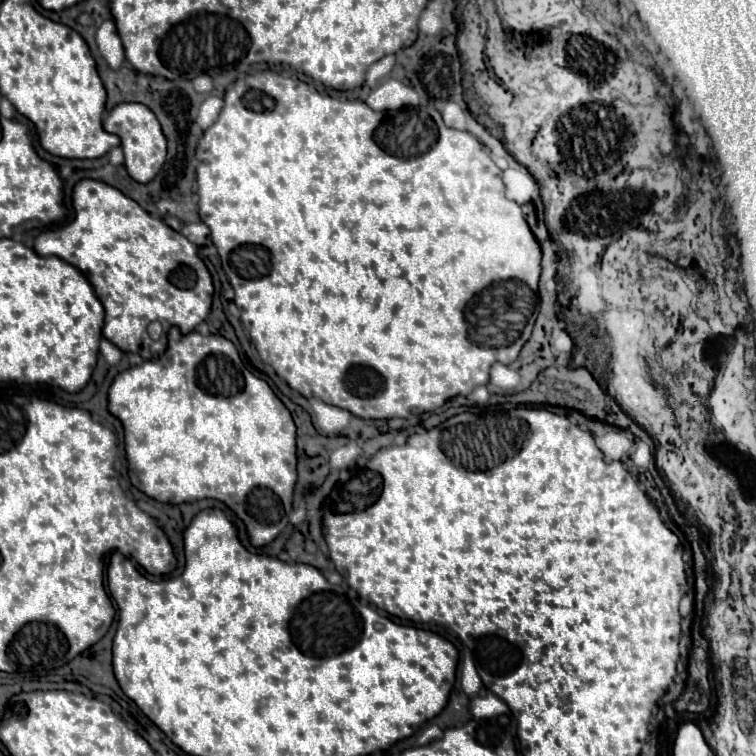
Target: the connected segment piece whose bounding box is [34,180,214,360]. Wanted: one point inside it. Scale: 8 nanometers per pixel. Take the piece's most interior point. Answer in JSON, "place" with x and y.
{"place":[143,271]}

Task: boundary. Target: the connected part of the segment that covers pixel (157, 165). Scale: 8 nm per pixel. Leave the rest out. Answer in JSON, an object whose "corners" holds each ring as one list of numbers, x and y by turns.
{"corners":[[124,102,118,104,110,116,104,120,104,130,110,134,116,134,122,140,122,150,124,150,124,166,128,174,140,182,146,184,150,182,162,168,164,158,166,158,166,138,162,134,162,128,156,120,156,116,144,106,136,102]]}

